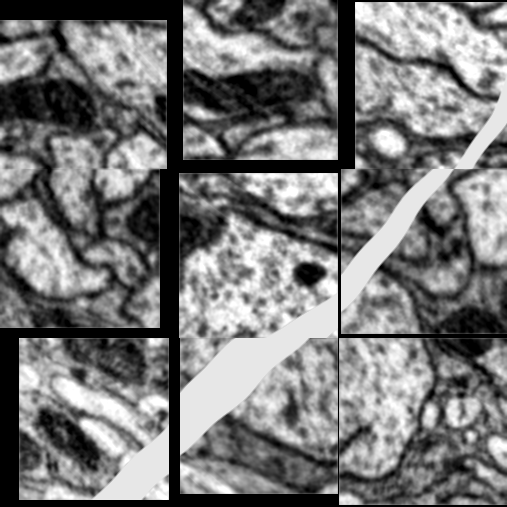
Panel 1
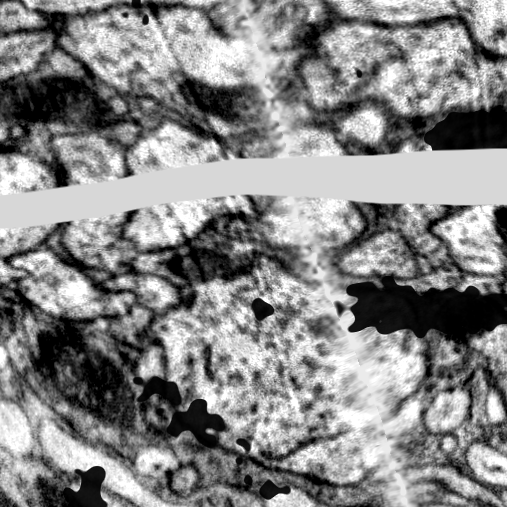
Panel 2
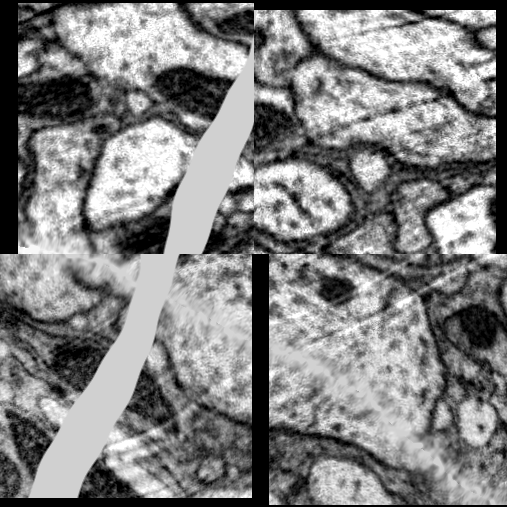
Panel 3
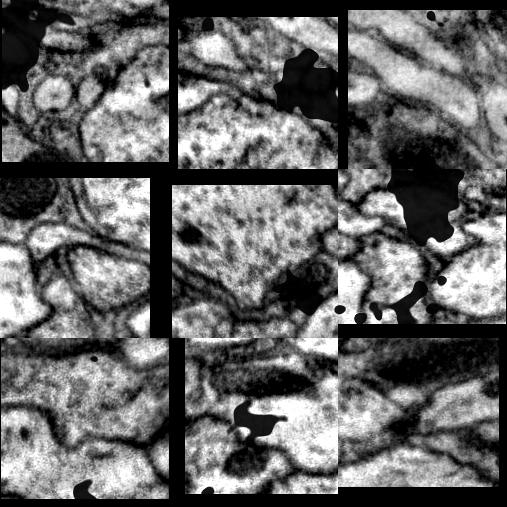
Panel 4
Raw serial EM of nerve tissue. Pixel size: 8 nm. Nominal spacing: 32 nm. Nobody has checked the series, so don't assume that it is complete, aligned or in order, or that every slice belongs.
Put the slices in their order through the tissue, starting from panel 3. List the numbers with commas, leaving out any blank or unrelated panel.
3, 1, 2, 4

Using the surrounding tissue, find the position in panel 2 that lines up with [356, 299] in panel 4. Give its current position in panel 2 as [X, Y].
[143, 216]

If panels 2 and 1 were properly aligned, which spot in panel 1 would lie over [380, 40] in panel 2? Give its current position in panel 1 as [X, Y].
[389, 71]

